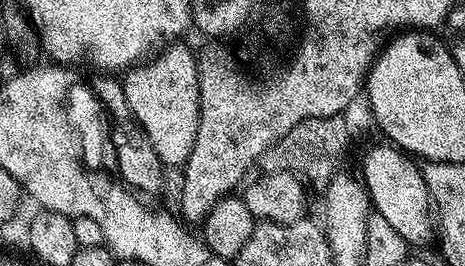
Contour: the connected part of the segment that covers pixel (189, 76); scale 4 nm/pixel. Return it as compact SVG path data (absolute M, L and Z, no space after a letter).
M174 44L161 51L153 60L130 70L122 80L132 117L140 123L154 152L158 152L161 162L168 168L183 167L188 161L198 136L200 119L198 58L180 45L184 44Z

